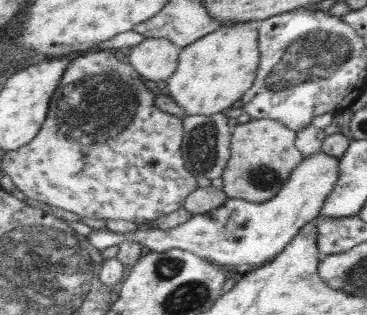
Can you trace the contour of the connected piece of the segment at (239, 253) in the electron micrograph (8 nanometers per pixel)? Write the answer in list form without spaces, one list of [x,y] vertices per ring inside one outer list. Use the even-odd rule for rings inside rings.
[[[317,152],[311,158],[304,158],[293,170],[283,188],[273,198],[265,202],[249,202],[239,198],[227,198],[223,206],[192,215],[192,217],[171,228],[151,228],[119,234],[109,230],[94,229],[88,236],[89,242],[97,250],[105,250],[123,241],[137,241],[151,251],[163,252],[169,249],[188,250],[215,265],[231,266],[233,270],[247,272],[259,268],[275,258],[291,242],[291,239],[309,221],[319,216],[319,209],[327,200],[339,177],[339,159]]]

